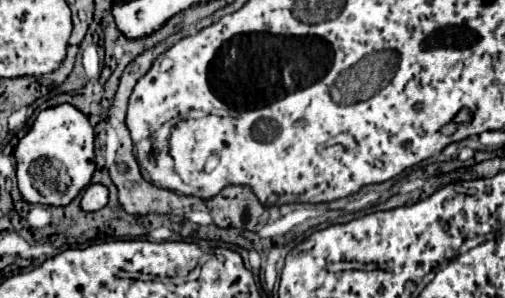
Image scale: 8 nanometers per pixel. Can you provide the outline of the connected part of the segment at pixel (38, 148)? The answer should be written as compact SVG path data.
M68 103L40 111L34 127L18 143L16 161L18 189L26 203L66 207L90 183L96 171L94 129L88 123L88 119Z

